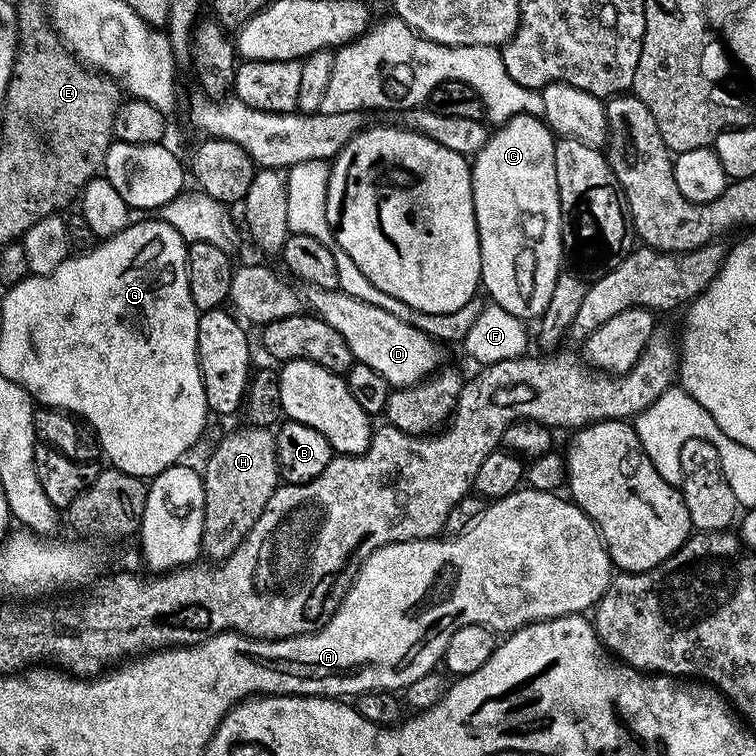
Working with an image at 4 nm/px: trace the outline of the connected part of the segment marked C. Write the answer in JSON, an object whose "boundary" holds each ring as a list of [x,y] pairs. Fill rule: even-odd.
{"boundary":[[[523,114],[503,121],[497,132],[478,149],[471,161],[472,197],[476,229],[480,239],[480,283],[488,291],[491,303],[509,311],[525,322],[540,318],[553,296],[555,280],[562,271],[560,259],[565,259],[560,237],[560,199],[558,182],[554,178],[554,146],[557,137],[538,116]]]}

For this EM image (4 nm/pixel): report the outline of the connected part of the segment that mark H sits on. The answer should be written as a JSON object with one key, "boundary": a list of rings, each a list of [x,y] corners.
{"boundary":[[[243,427],[222,437],[202,467],[206,502],[200,546],[203,555],[213,556],[211,559],[216,562],[238,550],[282,480],[276,457],[276,432],[272,428]]]}

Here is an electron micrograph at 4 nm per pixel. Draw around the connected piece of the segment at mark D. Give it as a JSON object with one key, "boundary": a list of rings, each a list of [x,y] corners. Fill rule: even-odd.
{"boundary":[[[309,287],[304,298],[322,320],[342,335],[353,359],[382,374],[389,387],[403,388],[427,380],[441,367],[441,345],[390,312],[355,299],[339,289]]]}

